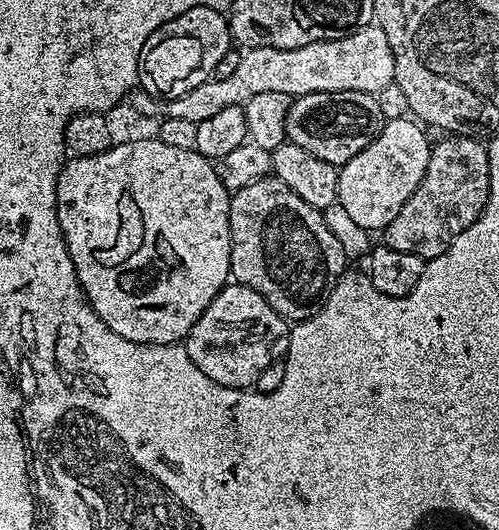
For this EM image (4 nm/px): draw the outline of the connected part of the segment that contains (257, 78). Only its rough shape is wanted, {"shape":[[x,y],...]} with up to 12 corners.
{"shape":[[380,26],[295,50],[251,48],[228,78],[172,97],[203,122],[257,94],[381,92],[395,58]]}

